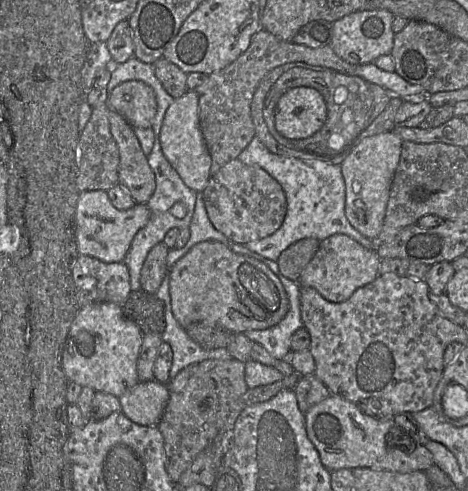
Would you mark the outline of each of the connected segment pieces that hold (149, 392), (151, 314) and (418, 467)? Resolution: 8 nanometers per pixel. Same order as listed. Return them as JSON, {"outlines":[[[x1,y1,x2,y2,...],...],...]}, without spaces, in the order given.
{"outlines":[[[139,382,119,397,121,412,141,426,157,426,168,403,167,384]],[[143,290,131,291,122,309,125,318,135,324,144,336,162,335,165,330,163,303,155,294]],[[331,394,305,413,307,436,317,449,320,460,330,472,345,468,370,468,407,473,426,471,435,465,433,454,421,444,405,443,408,437,394,432,393,419,378,419,364,413,357,405,336,394]]]}

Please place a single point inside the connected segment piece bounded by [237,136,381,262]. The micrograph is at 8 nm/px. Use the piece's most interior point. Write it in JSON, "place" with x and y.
{"place":[315,190]}

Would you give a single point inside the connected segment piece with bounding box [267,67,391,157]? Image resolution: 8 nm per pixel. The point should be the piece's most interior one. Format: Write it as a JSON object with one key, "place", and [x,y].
{"place":[349,98]}

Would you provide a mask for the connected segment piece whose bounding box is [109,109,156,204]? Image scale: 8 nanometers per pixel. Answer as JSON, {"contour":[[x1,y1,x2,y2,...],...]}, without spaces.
{"contour":[[113,109,109,111,111,133,120,155,119,184,136,203,147,204,156,188,156,180,147,156,126,118]]}

